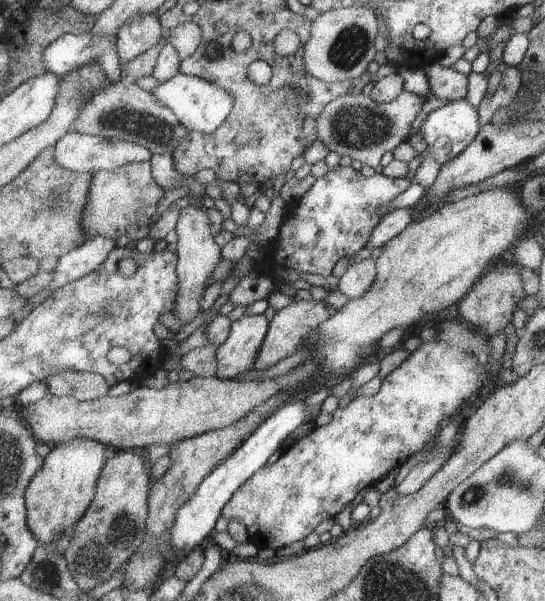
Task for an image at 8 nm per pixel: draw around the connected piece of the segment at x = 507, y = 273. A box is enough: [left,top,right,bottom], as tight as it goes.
[458,262,527,337]

